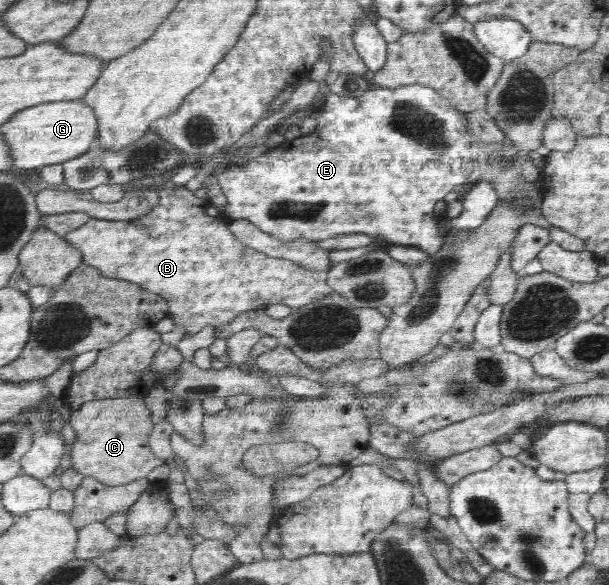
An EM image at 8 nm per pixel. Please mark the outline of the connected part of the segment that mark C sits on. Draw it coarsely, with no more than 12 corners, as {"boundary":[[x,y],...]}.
{"boundary":[[144,399],[90,400],[69,416],[71,468],[108,486],[144,479]]}

